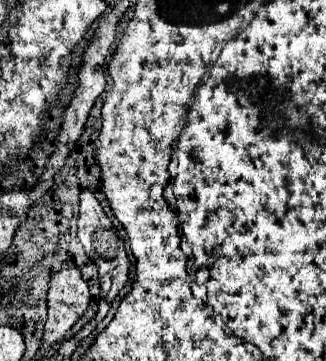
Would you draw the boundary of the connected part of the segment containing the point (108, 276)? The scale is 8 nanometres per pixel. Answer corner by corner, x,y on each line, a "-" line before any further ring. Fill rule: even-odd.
84,188
80,192
80,216
78,216
78,240
82,242
86,254
96,262
98,266
98,277
100,281
100,310
96,312
96,318
102,318
110,306
110,302
118,296
118,292
124,288
124,284
128,282
128,274
130,274
130,260
128,260
128,254
126,254
126,248
124,248
124,240
120,240
116,236
116,232
112,230
110,218
106,216
104,208
100,206
98,198
94,196
94,192
90,188

